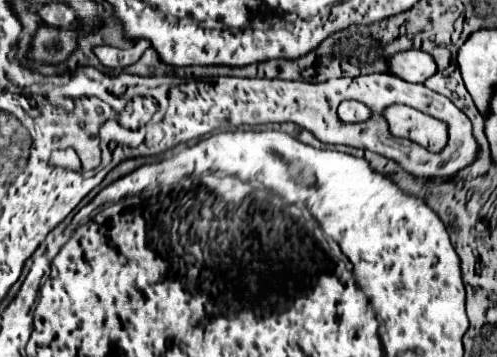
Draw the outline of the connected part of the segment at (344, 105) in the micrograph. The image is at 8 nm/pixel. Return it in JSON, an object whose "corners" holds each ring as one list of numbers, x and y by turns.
{"corners":[[345,100,339,104,337,114,345,122,361,122,369,118,369,108,357,100]]}

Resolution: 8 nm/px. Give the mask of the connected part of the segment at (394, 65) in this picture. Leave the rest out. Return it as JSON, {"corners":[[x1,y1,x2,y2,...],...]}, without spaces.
{"corners":[[407,50,391,58,389,72,399,76,401,80,421,84,437,72,437,64,435,60,431,60,431,54,423,50]]}

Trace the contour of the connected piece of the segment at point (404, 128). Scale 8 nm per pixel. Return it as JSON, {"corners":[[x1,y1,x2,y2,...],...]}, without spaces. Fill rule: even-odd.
{"corners":[[391,106,385,110,389,130,397,138,409,138,419,142,427,150,438,153,447,146,447,124,433,116,427,116,409,106]]}

